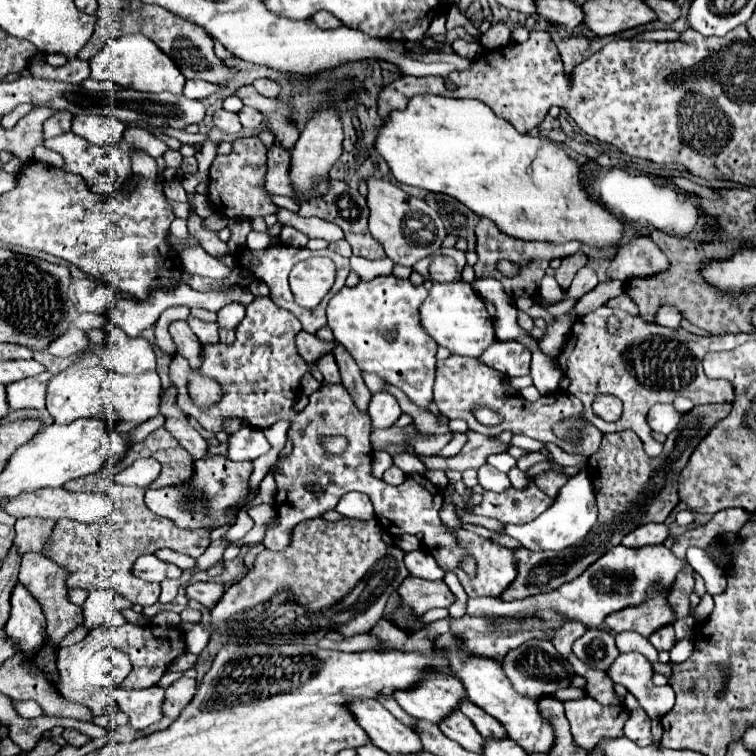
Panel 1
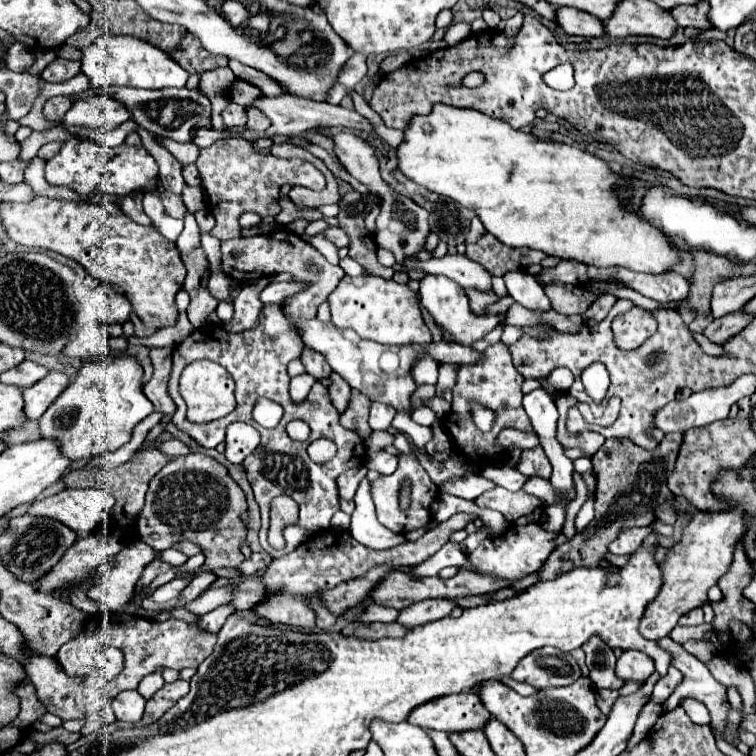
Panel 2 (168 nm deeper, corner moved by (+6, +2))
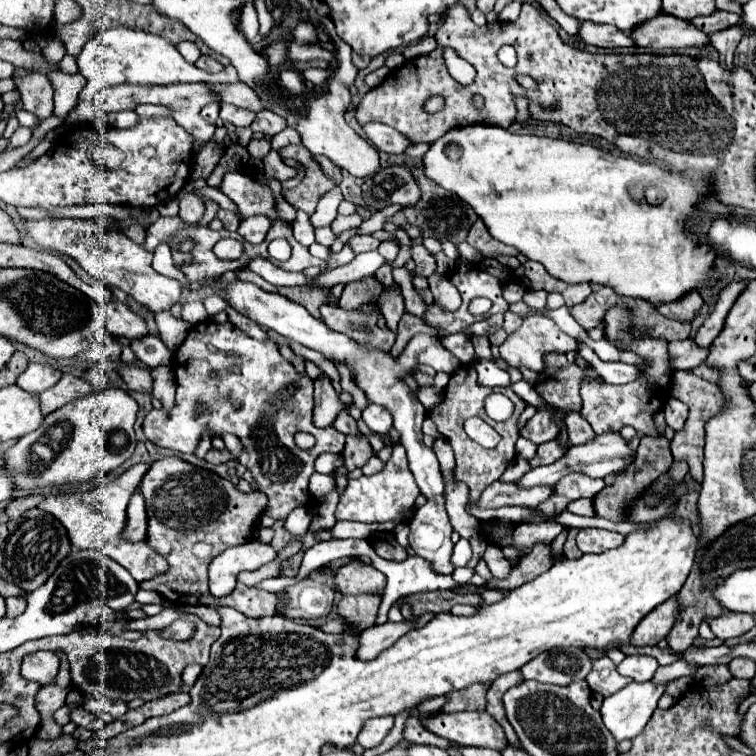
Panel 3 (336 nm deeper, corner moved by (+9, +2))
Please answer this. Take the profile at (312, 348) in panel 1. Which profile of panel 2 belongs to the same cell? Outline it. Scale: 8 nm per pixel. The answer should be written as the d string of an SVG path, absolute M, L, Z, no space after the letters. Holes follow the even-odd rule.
M304 348L300 360L302 360L302 364L306 366L306 372L312 374L316 380L328 378L328 376L332 374L326 358L322 358L322 354L314 354L314 350L310 350L310 348Z

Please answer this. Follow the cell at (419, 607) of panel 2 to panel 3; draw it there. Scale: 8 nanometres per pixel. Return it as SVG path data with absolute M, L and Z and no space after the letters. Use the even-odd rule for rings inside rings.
M413 616L411 620L401 620L401 622L385 622L385 624L375 624L371 628L365 628L359 636L359 650L357 656L363 660L371 660L375 658L381 650L389 648L393 642L397 642L403 634L407 634L407 630L415 628L415 620L417 616Z

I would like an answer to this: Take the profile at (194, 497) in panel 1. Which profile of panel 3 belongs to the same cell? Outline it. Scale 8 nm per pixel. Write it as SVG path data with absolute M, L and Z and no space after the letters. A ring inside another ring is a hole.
M169 456L151 464L149 472L141 482L141 494L145 498L149 518L145 544L157 550L169 564L167 574L159 574L159 578L141 582L141 588L153 590L171 602L175 602L179 594L191 588L191 602L175 604L225 604L239 610L241 614L247 614L249 618L275 614L277 596L271 592L261 592L237 583L231 594L217 600L207 590L207 566L211 564L211 558L219 556L223 550L231 546L245 544L253 538L257 518L267 504L263 492L253 490L251 494L243 494L235 488L235 484L231 484L231 480L225 480L211 470L197 468L177 456ZM181 536L191 536L191 546L185 544Z

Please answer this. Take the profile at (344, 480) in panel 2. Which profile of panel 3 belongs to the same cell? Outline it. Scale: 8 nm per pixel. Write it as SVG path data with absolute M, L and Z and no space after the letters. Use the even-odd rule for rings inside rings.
M313 474L309 482L309 490L315 498L325 498L335 488L335 480L331 474Z

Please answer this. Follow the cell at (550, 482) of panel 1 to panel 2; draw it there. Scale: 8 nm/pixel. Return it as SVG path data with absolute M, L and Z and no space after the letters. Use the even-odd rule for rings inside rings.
M540 446L524 450L516 464L516 470L522 474L534 474L534 476L542 476L542 478L550 478L550 474L552 474L552 466Z

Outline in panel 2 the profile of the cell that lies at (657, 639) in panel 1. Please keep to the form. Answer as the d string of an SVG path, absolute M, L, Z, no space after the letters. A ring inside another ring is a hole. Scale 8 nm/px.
M668 636L666 638L662 638L662 640L658 640L658 644L660 646L666 646L666 650L672 650L672 654L674 654L674 666L684 674L684 680L682 680L682 684L674 690L674 694L666 700L666 704L664 704L664 710L666 712L670 712L670 710L674 710L676 706L680 706L680 702L684 700L684 698L694 698L694 700L700 700L700 702L704 702L706 704L706 708L710 710L710 716L712 716L712 728L714 728L714 732L716 734L720 734L720 736L724 736L724 726L726 726L726 716L728 716L728 710L730 710L730 704L728 704L728 698L726 698L726 686L722 686L720 682L716 682L714 680L714 676L710 674L710 670L698 660L698 658L694 658L692 654L688 654L680 644L676 644L676 642L672 642Z

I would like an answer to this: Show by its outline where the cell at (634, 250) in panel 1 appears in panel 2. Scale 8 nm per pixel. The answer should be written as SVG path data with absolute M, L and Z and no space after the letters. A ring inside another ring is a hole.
M618 268L618 278L622 282L630 282L630 288L660 302L682 302L690 294L690 284L684 280L680 274L670 272L662 276L650 276L650 274L634 274L632 270L620 270Z

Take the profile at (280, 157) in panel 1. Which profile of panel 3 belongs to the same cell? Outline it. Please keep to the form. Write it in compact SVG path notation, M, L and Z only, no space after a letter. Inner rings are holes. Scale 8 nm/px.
M303 144L283 146L283 148L279 150L279 156L293 156L295 160L299 160L299 162L305 166L307 174L305 174L303 182L301 182L299 186L295 186L293 190L283 192L283 196L285 196L285 200L287 200L291 206L295 206L295 208L299 208L299 210L303 210L303 212L307 212L307 214L311 216L311 214L315 212L315 206L317 206L319 198L321 198L323 194L327 194L331 188L337 186L335 180L329 178L329 176L321 170L321 166L319 166L319 164L315 162L315 158L303 148Z

